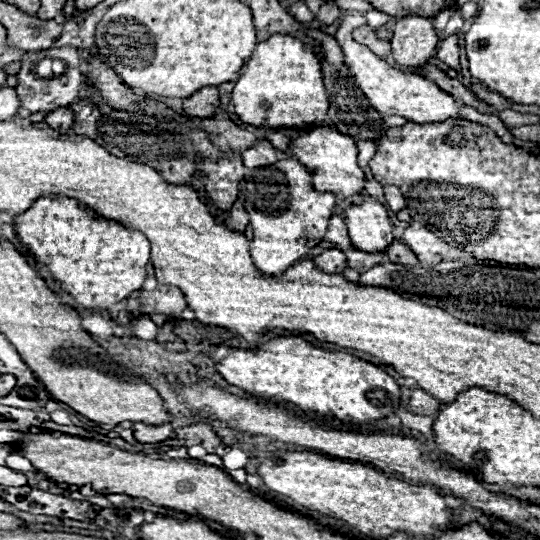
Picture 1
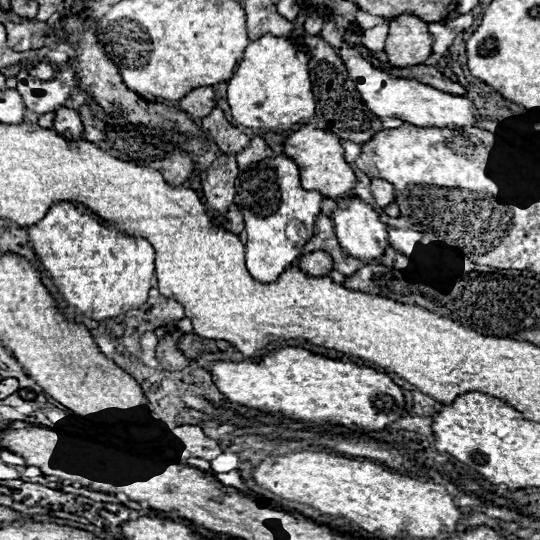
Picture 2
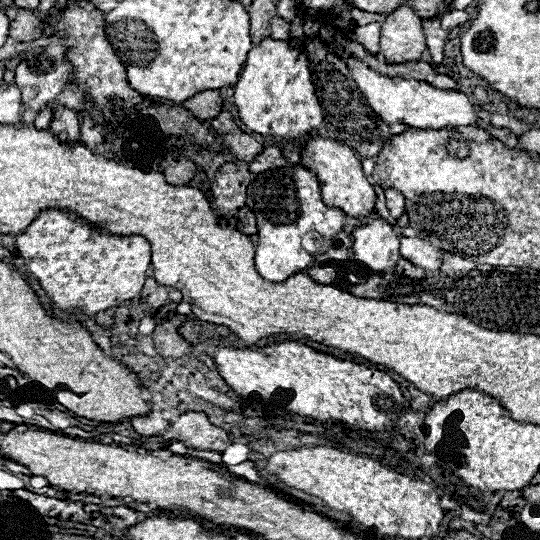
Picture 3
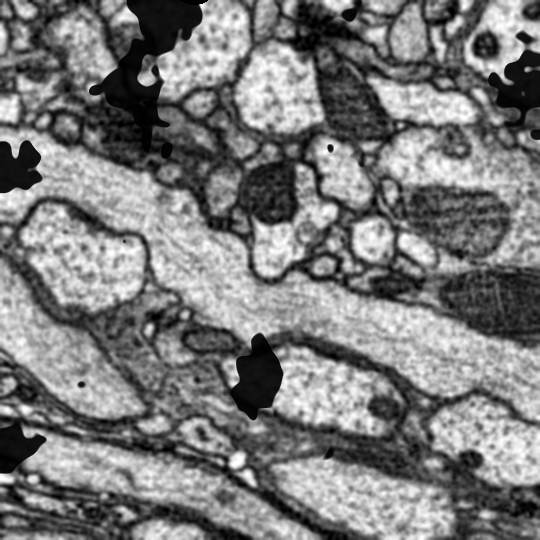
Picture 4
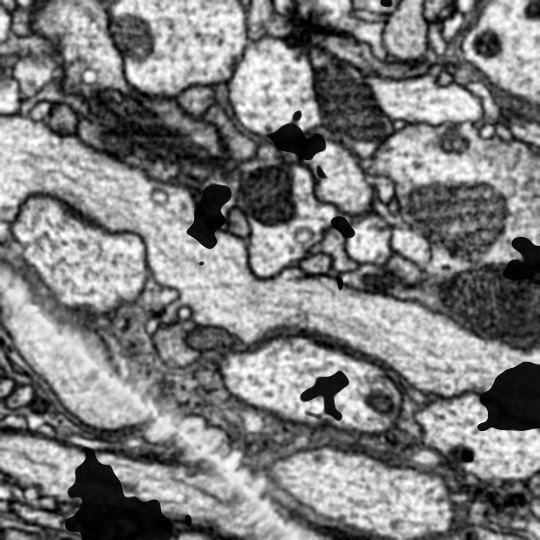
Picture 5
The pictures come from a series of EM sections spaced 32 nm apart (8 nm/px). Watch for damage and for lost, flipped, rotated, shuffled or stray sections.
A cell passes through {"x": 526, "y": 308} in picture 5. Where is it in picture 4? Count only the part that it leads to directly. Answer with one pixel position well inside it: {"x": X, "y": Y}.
{"x": 493, "y": 300}

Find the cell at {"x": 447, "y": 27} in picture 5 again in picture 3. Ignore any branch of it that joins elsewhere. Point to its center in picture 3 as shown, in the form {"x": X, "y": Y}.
{"x": 450, "y": 20}

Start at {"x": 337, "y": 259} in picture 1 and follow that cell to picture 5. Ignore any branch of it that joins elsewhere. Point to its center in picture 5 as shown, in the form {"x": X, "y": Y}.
{"x": 316, "y": 264}

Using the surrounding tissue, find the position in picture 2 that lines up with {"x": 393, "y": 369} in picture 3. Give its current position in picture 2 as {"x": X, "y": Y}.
{"x": 393, "y": 372}

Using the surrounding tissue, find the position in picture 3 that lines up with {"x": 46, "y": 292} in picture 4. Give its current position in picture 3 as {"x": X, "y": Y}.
{"x": 44, "y": 297}

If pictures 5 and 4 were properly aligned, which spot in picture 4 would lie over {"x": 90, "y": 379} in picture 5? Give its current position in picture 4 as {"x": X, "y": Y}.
{"x": 72, "y": 373}

